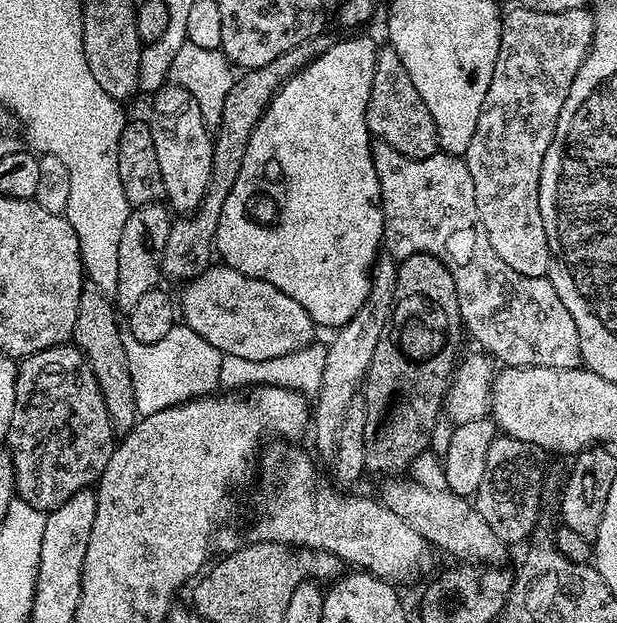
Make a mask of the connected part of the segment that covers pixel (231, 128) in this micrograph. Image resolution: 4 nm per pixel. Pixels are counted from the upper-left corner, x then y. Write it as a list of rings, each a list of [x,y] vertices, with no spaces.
[[[321,34],[308,40],[306,44],[299,44],[294,50],[274,58],[273,62],[266,66],[249,69],[240,79],[233,83],[230,94],[226,96],[223,103],[222,118],[218,125],[218,134],[215,133],[212,145],[211,176],[207,184],[206,194],[199,208],[191,217],[179,217],[172,223],[171,230],[167,234],[166,246],[161,260],[161,271],[163,275],[179,282],[187,282],[204,272],[209,267],[207,260],[215,243],[218,219],[222,214],[222,205],[234,186],[241,169],[242,158],[245,156],[246,146],[249,144],[249,134],[252,133],[254,125],[260,120],[269,101],[275,96],[277,89],[290,77],[296,75],[312,60],[320,57],[329,49],[332,43],[331,37]]]

